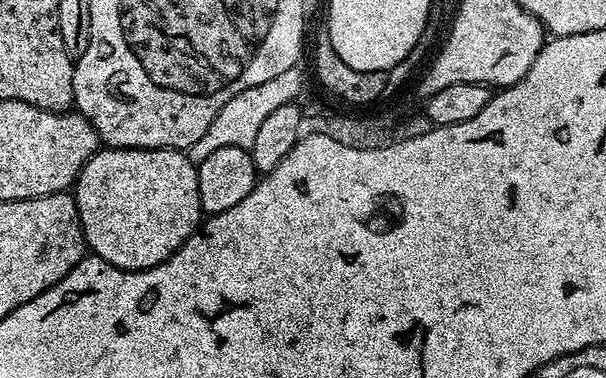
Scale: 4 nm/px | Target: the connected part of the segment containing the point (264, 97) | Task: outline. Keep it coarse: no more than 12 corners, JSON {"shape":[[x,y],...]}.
{"shape":[[300,67],[235,94],[188,148],[200,162],[252,146],[259,125],[301,92]]}

